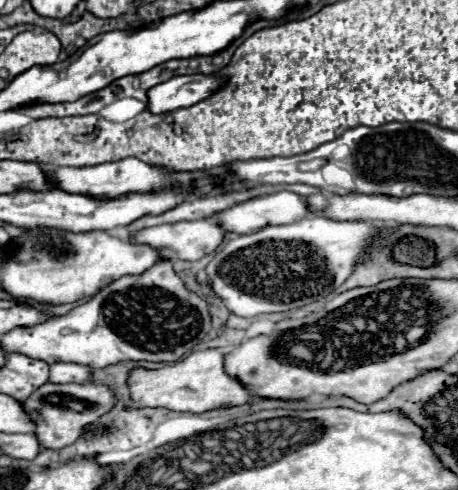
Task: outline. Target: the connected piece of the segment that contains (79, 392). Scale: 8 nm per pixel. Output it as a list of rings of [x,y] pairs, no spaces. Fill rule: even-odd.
[[[44,383],[38,387],[26,401],[22,401],[24,411],[30,415],[30,419],[36,423],[34,435],[44,449],[62,449],[66,445],[72,445],[76,439],[84,435],[84,427],[94,423],[100,415],[108,413],[114,407],[114,395],[104,385],[94,383]]]

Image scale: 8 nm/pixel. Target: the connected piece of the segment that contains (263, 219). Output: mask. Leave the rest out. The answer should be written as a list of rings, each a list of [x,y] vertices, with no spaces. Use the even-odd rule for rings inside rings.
[[[270,193],[270,195],[258,195],[252,197],[248,201],[236,203],[234,207],[228,207],[224,211],[212,213],[208,219],[218,223],[226,233],[238,233],[238,235],[246,235],[246,233],[256,233],[266,225],[280,225],[280,223],[294,223],[296,219],[304,219],[308,215],[308,209],[304,207],[304,197],[296,195],[296,193]]]

